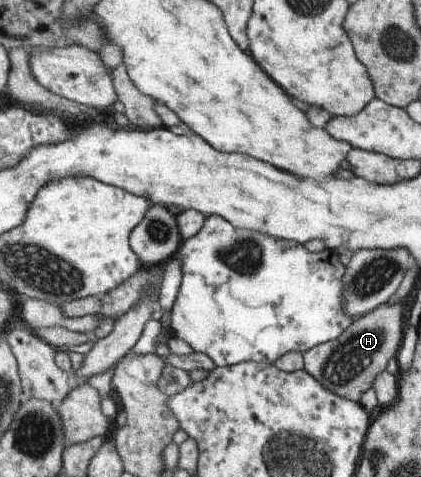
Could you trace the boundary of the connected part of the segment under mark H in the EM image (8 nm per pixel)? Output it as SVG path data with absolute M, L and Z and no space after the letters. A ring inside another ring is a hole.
M401 304L379 305L371 312L355 320L333 340L313 345L303 351L302 360L305 372L308 372L321 386L334 395L358 402L359 396L371 386L373 379L385 369L389 358L396 356L399 341L402 340Z

